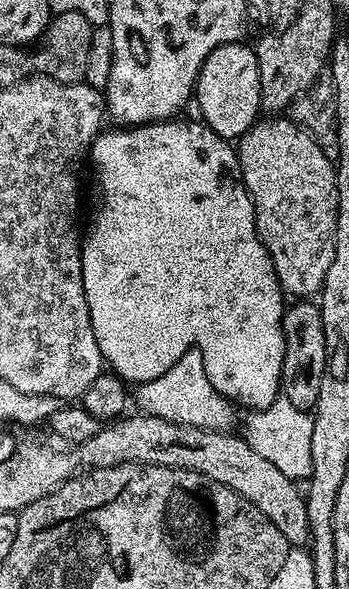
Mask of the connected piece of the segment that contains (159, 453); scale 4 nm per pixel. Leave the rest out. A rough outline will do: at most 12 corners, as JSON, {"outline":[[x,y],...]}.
{"outline":[[135,412],[78,447],[84,467],[201,472],[249,500],[288,547],[307,499],[235,432]]}

